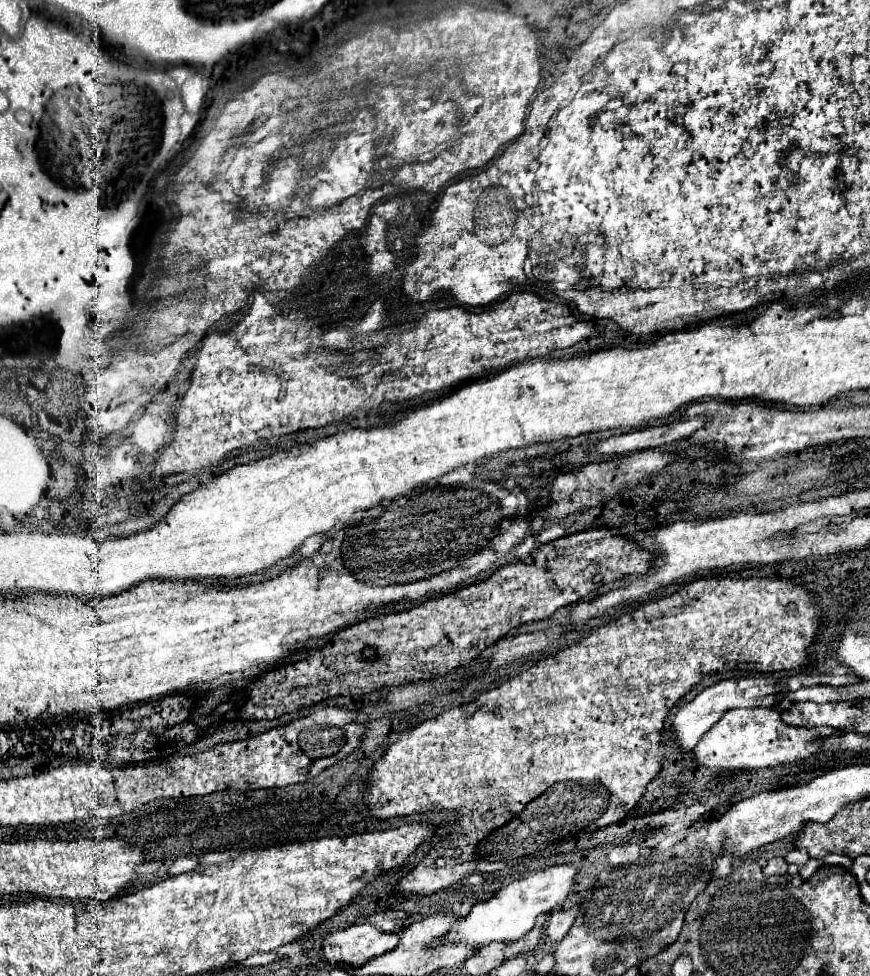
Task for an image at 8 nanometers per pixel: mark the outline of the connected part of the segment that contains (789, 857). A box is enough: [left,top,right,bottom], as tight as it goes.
[784,849,810,867]

